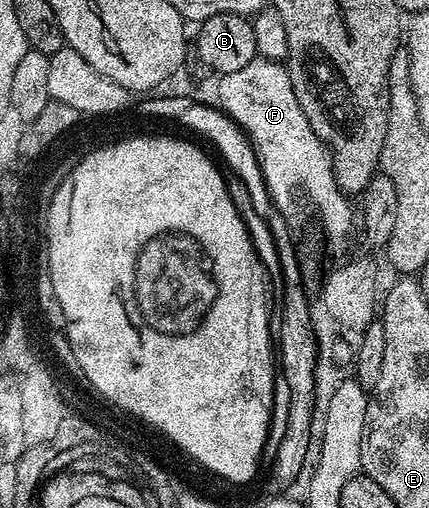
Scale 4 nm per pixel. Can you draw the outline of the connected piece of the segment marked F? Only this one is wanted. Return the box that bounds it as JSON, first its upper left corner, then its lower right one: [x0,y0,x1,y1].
[218,58,357,248]

